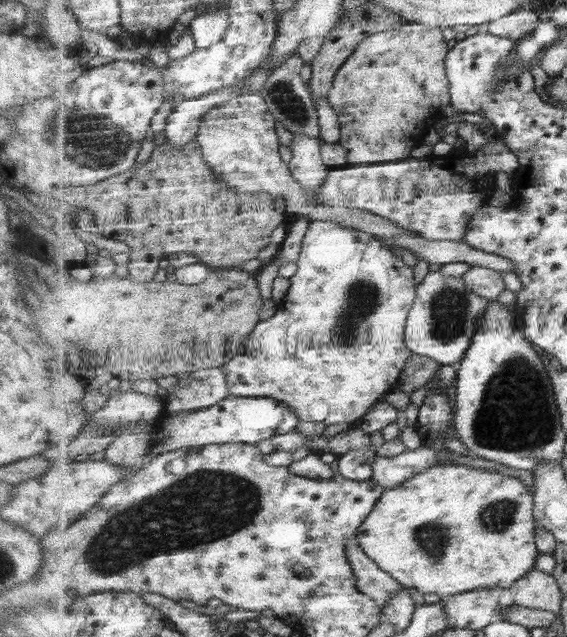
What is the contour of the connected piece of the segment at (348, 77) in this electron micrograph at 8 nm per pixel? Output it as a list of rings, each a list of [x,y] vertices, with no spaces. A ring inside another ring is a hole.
[[[413,23],[400,26],[393,30],[375,33],[361,42],[359,47],[357,47],[356,53],[353,53],[353,56],[349,57],[347,62],[339,69],[337,77],[333,82],[333,89],[329,92],[328,97],[331,106],[333,106],[333,110],[339,114],[339,122],[342,124],[343,131],[340,145],[347,151],[347,164],[356,166],[407,160],[411,157],[411,151],[413,151],[415,147],[419,147],[419,145],[423,144],[423,139],[425,139],[425,136],[429,133],[428,130],[435,129],[442,120],[445,120],[446,117],[453,114],[451,108],[450,83],[446,69],[446,58],[450,53],[447,39],[443,37],[443,31],[439,27]]]

